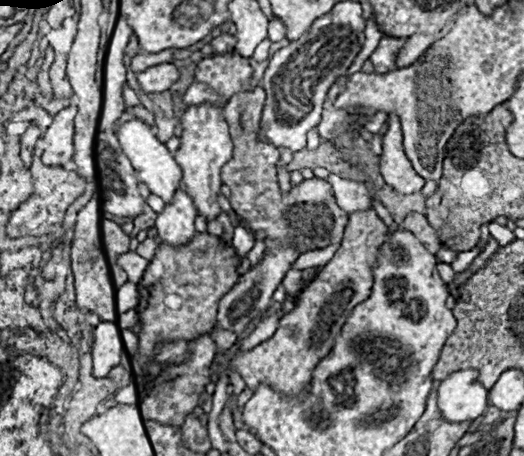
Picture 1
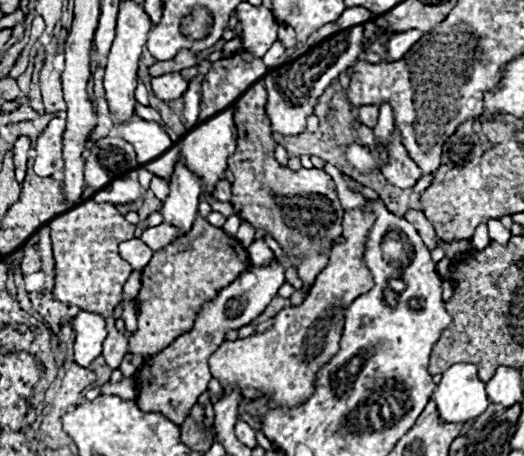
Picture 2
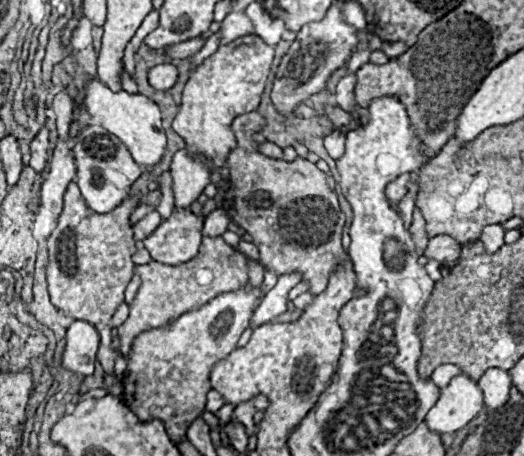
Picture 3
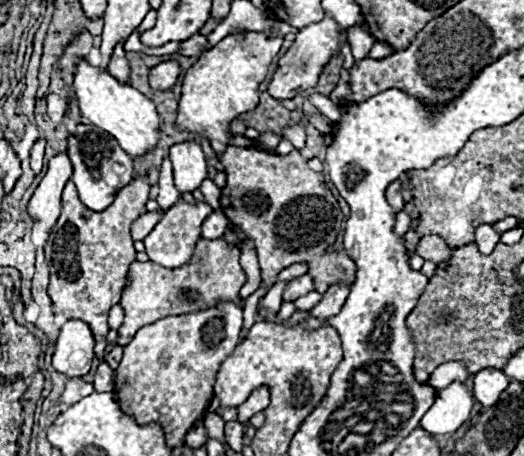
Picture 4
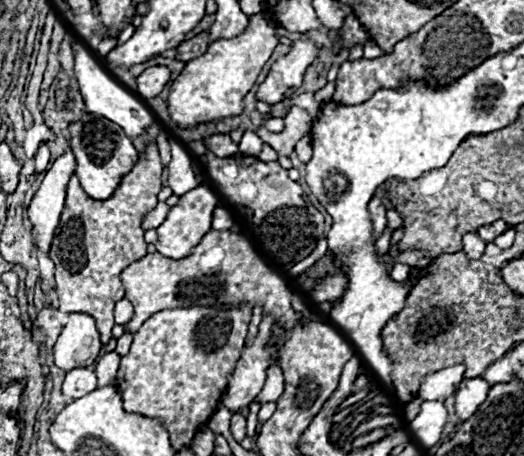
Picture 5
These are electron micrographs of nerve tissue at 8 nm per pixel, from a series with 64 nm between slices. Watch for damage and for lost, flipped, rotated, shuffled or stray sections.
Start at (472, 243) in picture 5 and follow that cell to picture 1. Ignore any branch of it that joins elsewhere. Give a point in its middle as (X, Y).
(502, 234)

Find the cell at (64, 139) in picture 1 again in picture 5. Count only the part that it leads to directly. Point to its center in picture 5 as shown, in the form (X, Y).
(43, 155)

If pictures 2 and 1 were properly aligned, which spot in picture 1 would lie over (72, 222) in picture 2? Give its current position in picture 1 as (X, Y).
(89, 230)

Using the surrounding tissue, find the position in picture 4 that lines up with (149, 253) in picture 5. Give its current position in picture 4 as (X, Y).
(139, 261)

